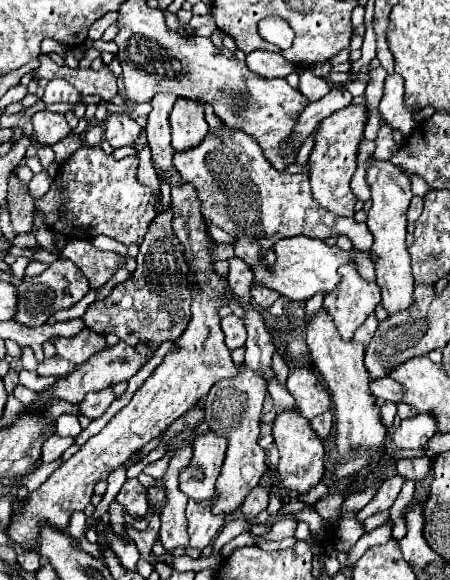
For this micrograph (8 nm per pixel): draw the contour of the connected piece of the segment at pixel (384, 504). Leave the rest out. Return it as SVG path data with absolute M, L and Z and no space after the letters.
M400 475L387 478L370 503L357 512L357 519L360 522L363 522L366 518L373 514L391 508L397 499L404 482L405 479L400 477Z

